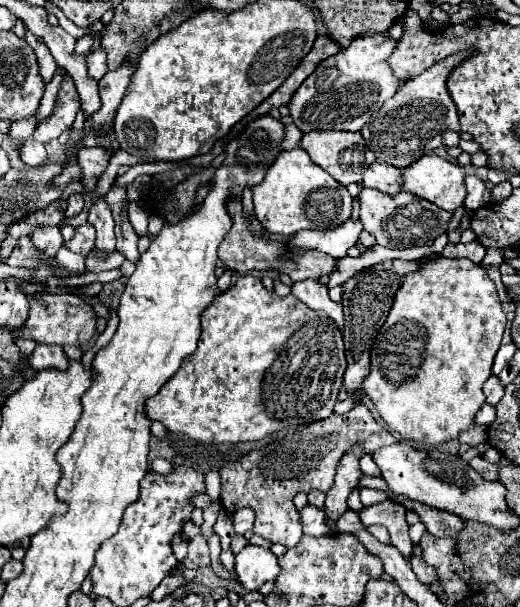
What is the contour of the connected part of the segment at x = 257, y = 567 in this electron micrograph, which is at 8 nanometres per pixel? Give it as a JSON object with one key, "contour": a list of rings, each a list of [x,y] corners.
{"contour":[[[247,544],[235,556],[235,572],[245,590],[259,590],[265,582],[273,580],[279,574],[277,562],[279,560],[271,550]]]}

